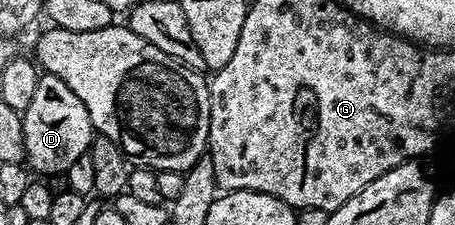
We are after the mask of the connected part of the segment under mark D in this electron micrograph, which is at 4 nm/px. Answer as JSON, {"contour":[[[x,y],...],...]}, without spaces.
{"contour":[[[42,73],[31,104],[27,104],[21,114],[25,157],[30,171],[38,170],[41,176],[68,172],[79,156],[89,153],[89,145],[95,137],[93,118],[79,95],[77,90],[67,88],[64,78]]]}

